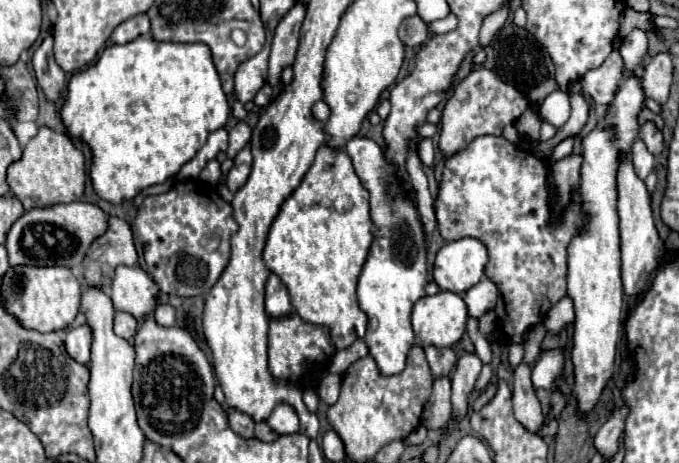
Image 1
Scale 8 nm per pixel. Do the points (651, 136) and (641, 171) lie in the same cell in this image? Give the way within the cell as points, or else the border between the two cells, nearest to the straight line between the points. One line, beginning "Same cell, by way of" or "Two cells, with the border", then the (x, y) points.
Two cells, with the border (637, 138), (640, 138), (642, 141), (644, 141), (646, 147), (648, 148), (648, 151), (652, 153), (652, 155), (655, 155), (656, 157)

